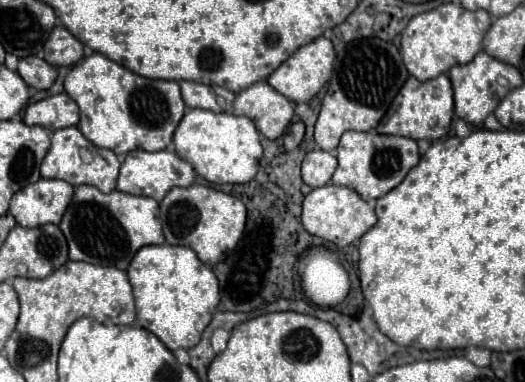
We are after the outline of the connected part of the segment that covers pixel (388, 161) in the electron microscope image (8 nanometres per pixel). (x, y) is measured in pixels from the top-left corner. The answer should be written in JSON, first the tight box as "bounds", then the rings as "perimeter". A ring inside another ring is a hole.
{"bounds":[332,131,420,201],"perimeter":[[[346,131],[340,139],[340,145],[336,149],[338,153],[338,169],[334,171],[332,183],[344,185],[360,193],[364,201],[378,199],[380,195],[386,195],[394,187],[398,187],[408,171],[420,163],[420,151],[418,143],[408,137],[394,137],[394,135],[380,135],[376,131]]]}

